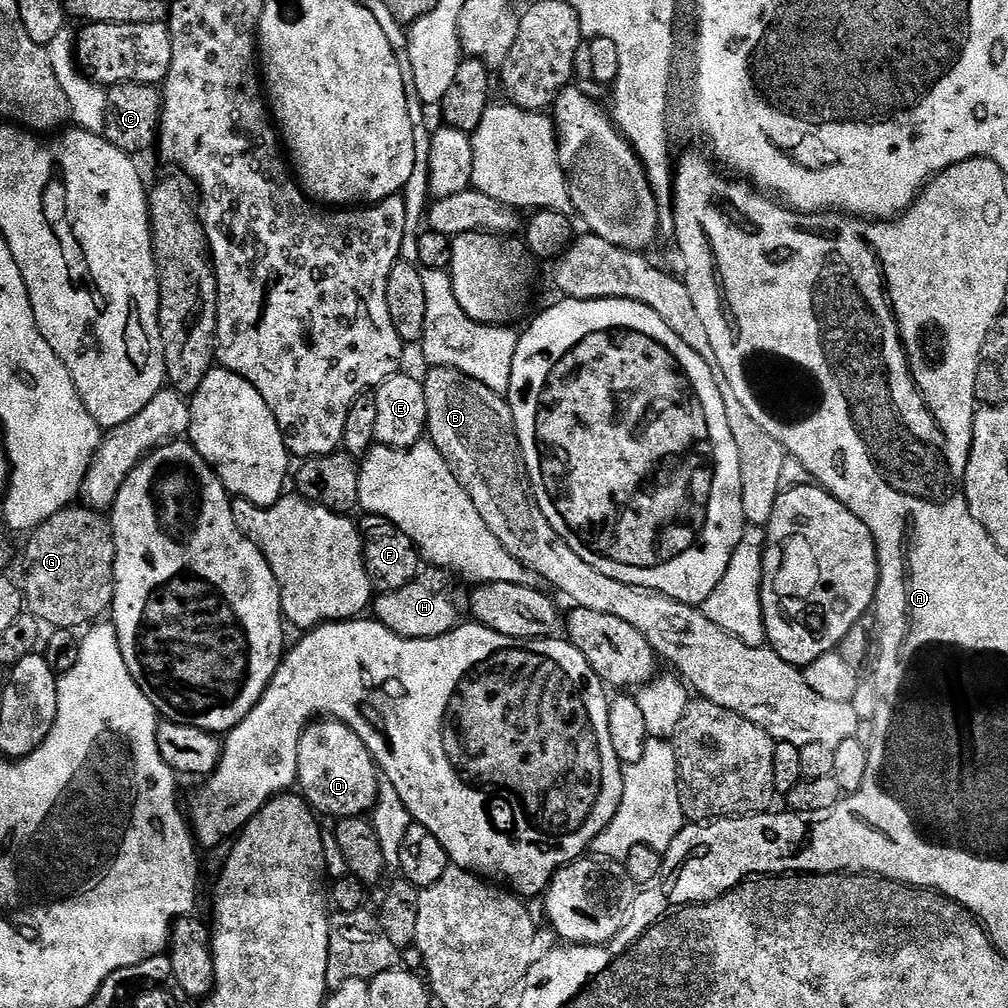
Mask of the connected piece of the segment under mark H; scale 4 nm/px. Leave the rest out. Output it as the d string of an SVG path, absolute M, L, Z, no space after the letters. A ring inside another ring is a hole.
M425 567L416 579L393 592L384 590L375 597L374 616L380 623L406 640L429 640L445 636L461 623L460 608L456 605L453 577L443 568Z

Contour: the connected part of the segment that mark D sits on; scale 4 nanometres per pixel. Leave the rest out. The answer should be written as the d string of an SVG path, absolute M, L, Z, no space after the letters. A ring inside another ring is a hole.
M320 718L300 733L296 784L299 795L321 817L364 818L371 813L378 798L381 777L370 750L340 720Z

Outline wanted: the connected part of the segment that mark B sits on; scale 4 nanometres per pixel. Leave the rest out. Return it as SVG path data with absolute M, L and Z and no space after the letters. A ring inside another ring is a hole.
M435 366L427 369L428 377L423 377L422 383L424 393L426 394L426 414L428 415L428 427L426 429L427 439L432 443L439 452L446 458L446 462L452 467L452 473L458 478L458 482L466 490L466 494L470 498L470 502L474 502L478 514L482 514L482 522L486 522L486 526L490 530L490 534L494 534L494 538L498 538L498 542L502 542L502 546L516 560L520 561L529 572L535 572L541 581L545 580L548 584L553 584L562 595L578 608L586 610L595 610L598 614L614 614L614 618L622 618L622 622L630 622L630 626L634 626L634 630L638 630L638 634L642 634L642 638L646 638L646 642L650 642L650 646L655 650L657 657L661 661L664 660L668 664L673 664L677 668L679 679L699 699L714 702L714 706L722 706L726 710L730 710L734 714L738 714L742 718L746 718L746 722L754 722L754 726L758 726L762 730L766 730L766 734L770 734L772 739L779 742L785 740L791 744L796 744L800 748L807 744L817 744L818 746L838 747L842 742L853 739L857 735L856 731L862 728L861 720L858 715L854 714L854 707L846 702L830 702L827 698L821 698L820 695L814 694L814 690L810 690L810 686L806 686L806 678L803 671L796 668L790 662L786 662L782 658L778 658L778 654L770 646L761 646L755 648L749 644L743 644L734 634L730 634L726 630L722 630L722 626L718 626L714 622L710 622L710 618L699 607L683 604L674 598L670 598L661 592L655 592L649 588L642 586L630 586L626 582L618 582L614 578L606 578L606 574L598 574L598 570L594 570L594 566L590 566L590 562L586 562L582 558L578 558L578 554L574 554L574 550L570 550L570 546L566 546L566 542L554 530L554 526L550 526L550 522L546 522L546 514L542 514L542 510L536 501L536 495L532 493L532 483L528 477L526 470L526 462L524 455L520 449L520 439L516 433L516 423L514 422L514 414L510 410L507 399L501 393L490 390L490 386L482 386L482 382L478 382L474 378L470 378L466 374L462 374L453 368L438 368Z

